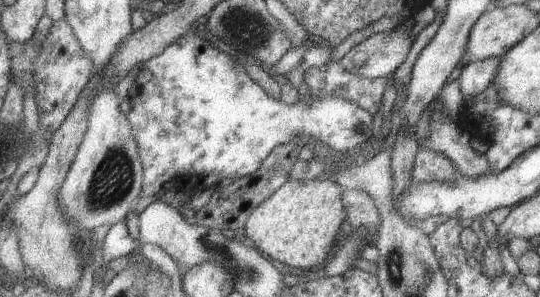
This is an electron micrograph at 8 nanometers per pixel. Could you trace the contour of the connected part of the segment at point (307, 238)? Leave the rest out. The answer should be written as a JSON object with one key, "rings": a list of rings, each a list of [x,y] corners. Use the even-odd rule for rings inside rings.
{"rings":[[[290,179],[254,211],[246,228],[248,237],[272,258],[300,270],[316,271],[326,258],[328,248],[334,244],[342,222],[346,220],[342,189],[330,179]]]}

